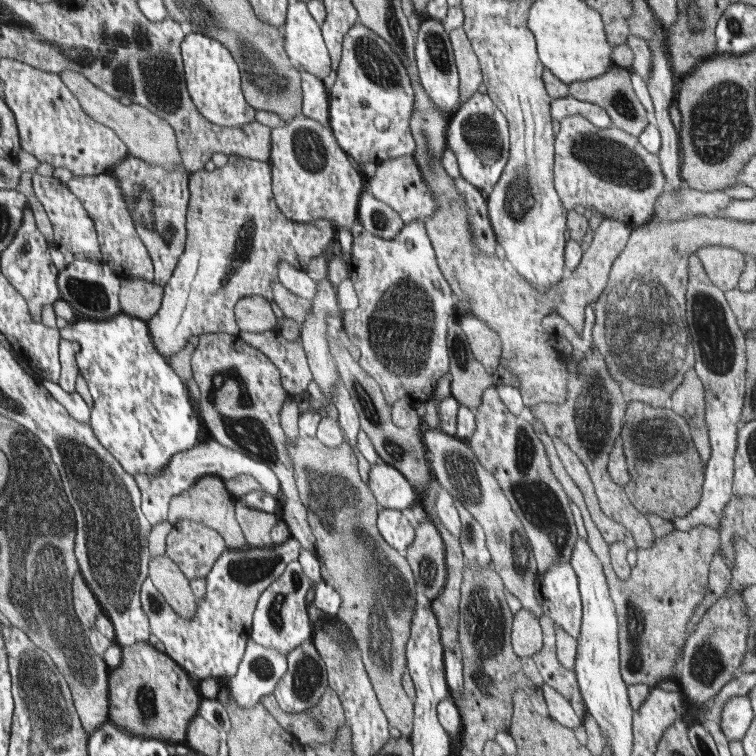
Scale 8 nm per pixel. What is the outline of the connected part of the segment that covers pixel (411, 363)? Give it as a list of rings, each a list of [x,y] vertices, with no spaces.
[[[425,222],[405,224],[393,240],[384,240],[367,231],[356,236],[351,249],[349,278],[360,302],[356,310],[344,312],[342,319],[348,338],[360,349],[358,364],[376,379],[390,406],[397,401],[414,404],[433,399],[436,383],[449,371],[447,332],[458,316],[456,297],[437,263]]]

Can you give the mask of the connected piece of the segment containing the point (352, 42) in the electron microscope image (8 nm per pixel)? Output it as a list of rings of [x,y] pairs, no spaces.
[[[357,22],[343,38],[337,79],[329,90],[329,124],[337,143],[363,165],[413,155],[417,143],[410,120],[414,89],[402,61],[388,41]]]

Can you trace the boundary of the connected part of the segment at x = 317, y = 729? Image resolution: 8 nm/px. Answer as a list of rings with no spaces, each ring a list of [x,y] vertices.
[[[330,687],[324,691],[319,704],[298,714],[283,712],[273,694],[262,697],[260,702],[292,736],[308,745],[335,740],[338,729],[346,723],[340,698]]]

